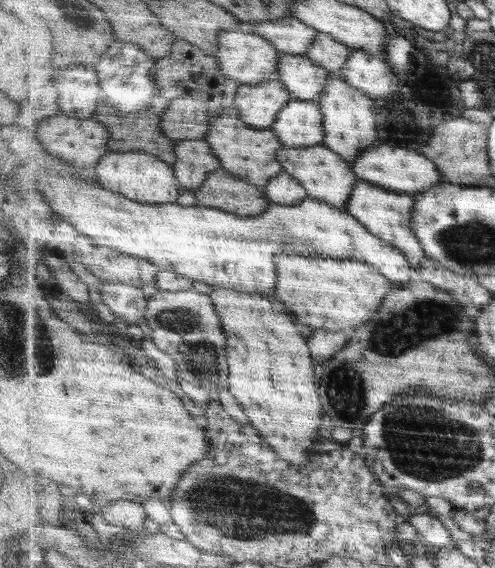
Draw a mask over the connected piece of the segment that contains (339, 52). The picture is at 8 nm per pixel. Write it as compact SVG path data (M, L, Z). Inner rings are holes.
M320 32L318 41L308 50L307 56L329 71L341 70L352 58L354 49L350 45L339 42L325 32Z

